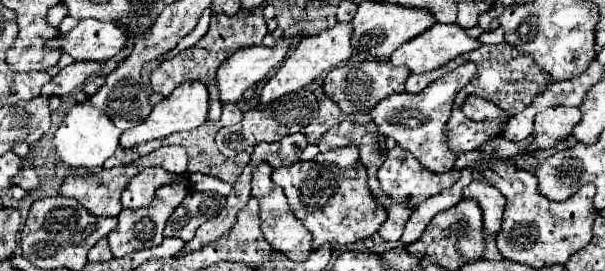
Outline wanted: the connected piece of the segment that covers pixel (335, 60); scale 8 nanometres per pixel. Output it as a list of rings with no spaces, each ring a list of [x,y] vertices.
[[[337,24],[333,26],[331,30],[323,30],[321,34],[317,36],[305,36],[295,48],[293,52],[281,62],[281,66],[277,68],[277,72],[273,74],[273,78],[269,78],[269,82],[263,86],[261,90],[261,100],[259,104],[261,106],[267,106],[271,104],[273,100],[289,94],[289,92],[295,92],[295,90],[301,90],[305,88],[309,82],[313,82],[321,72],[327,72],[331,70],[333,66],[337,66],[339,62],[351,58],[353,50],[351,50],[351,44],[349,44],[349,38],[351,38],[351,24]]]

